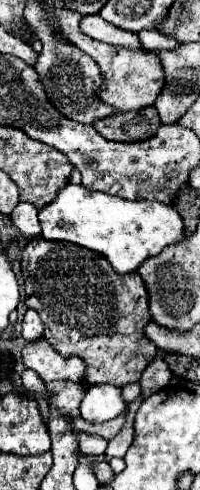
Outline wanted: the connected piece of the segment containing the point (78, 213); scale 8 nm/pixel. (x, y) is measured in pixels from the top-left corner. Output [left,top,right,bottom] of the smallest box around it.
[39,184,183,274]

